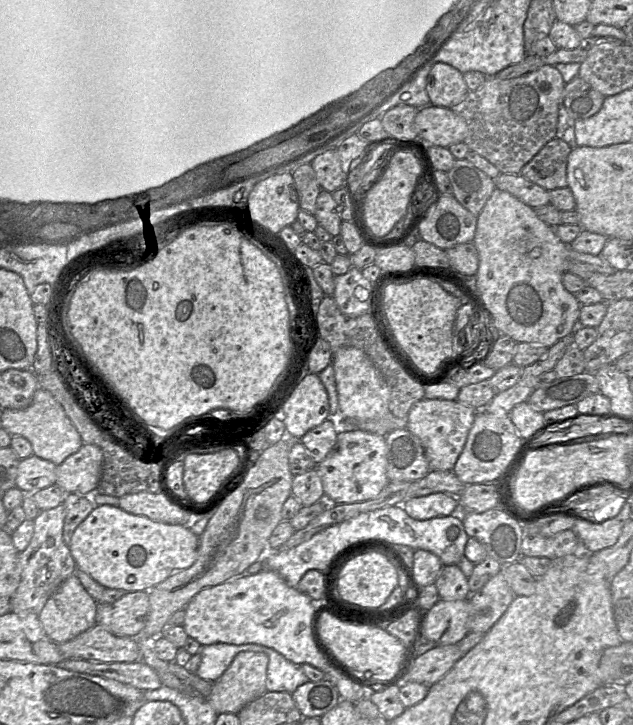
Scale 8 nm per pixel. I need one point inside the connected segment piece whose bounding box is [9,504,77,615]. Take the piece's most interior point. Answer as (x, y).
(46, 562)

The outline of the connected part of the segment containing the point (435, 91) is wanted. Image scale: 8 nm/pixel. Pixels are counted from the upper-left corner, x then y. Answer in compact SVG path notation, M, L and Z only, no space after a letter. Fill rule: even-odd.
M437 63L427 77L426 91L430 104L452 108L469 92L464 74L446 63Z

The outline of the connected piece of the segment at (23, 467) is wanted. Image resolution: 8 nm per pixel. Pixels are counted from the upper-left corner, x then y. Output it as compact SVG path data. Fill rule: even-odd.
M35 455L20 459L16 487L30 494L53 485L56 482L56 467L56 464Z

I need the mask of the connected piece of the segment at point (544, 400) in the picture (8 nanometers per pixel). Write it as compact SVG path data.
M584 371L571 377L556 378L546 385L537 387L527 402L533 409L544 413L567 405L576 405L596 393L600 393L600 390L595 372Z

